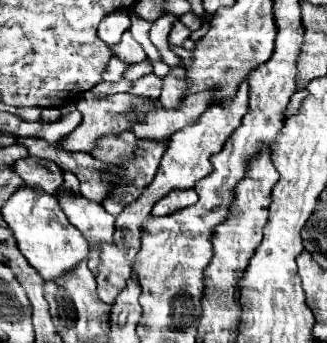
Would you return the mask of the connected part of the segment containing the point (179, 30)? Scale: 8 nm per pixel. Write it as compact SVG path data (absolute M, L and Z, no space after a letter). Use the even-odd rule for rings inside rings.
M179 21L179 23L171 29L171 43L173 43L173 45L183 45L183 41L185 41L187 37L191 37L191 33L193 33L193 31Z

